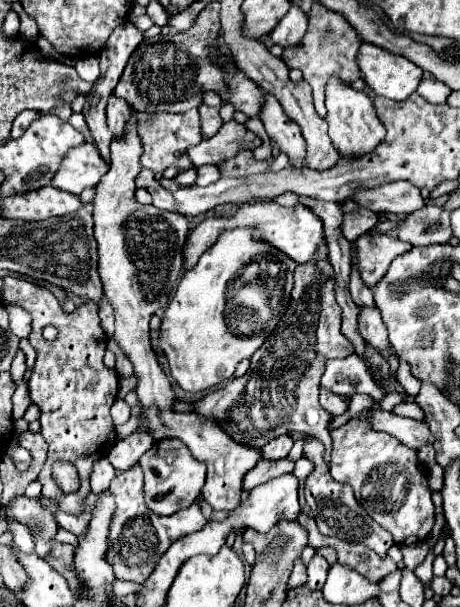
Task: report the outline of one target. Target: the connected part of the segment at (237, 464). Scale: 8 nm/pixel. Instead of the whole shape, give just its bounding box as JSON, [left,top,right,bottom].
[124,391,260,511]

